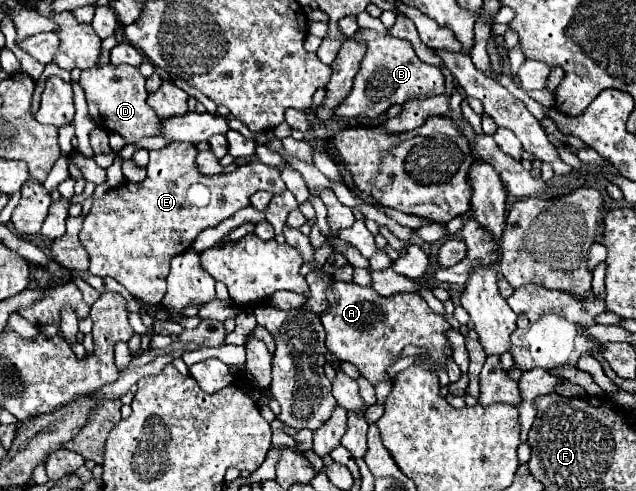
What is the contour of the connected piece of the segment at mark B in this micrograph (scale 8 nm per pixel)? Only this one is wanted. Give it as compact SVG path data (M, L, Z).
M358 30L352 38L356 42L366 42L368 48L360 62L360 70L354 78L354 88L346 96L346 100L336 108L336 116L374 120L394 104L444 94L444 74L436 66L420 62L408 40L392 38L374 30Z

